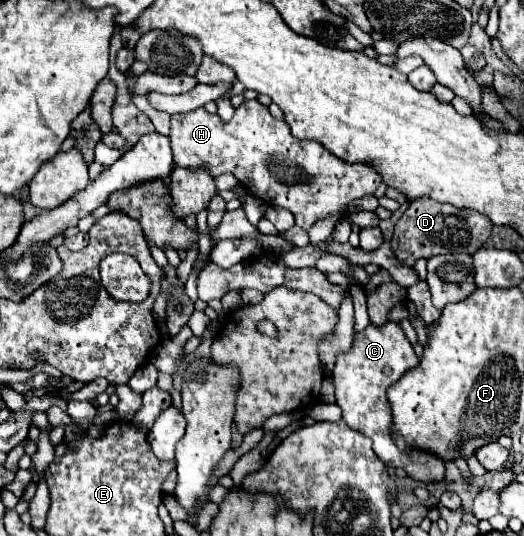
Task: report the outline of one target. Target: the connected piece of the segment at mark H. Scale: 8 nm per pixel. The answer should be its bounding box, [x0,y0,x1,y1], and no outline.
[170,100,382,230]

